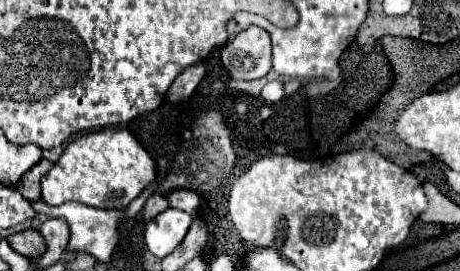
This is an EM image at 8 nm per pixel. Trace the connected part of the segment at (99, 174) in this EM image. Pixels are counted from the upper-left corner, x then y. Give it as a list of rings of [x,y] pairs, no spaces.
[[[102,128],[98,132],[84,134],[66,146],[58,162],[52,166],[46,178],[42,178],[42,202],[48,206],[58,206],[74,200],[94,208],[126,208],[154,180],[154,168],[156,164],[150,154],[126,128]]]

